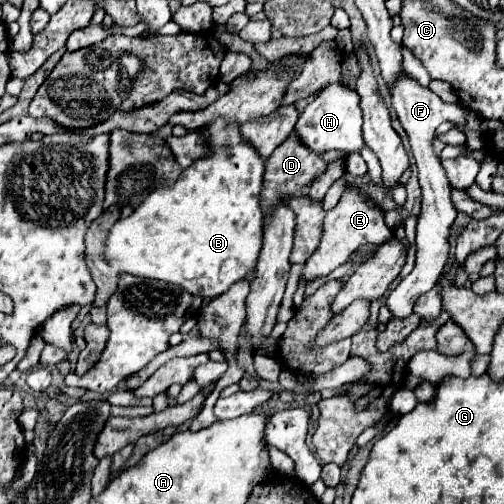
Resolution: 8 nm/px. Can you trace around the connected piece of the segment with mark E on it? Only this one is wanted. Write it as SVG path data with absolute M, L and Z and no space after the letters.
M350 187L342 195L338 205L326 213L326 217L324 217L324 233L322 233L320 245L312 253L312 257L308 257L308 261L304 263L304 271L302 271L300 279L304 283L310 283L310 281L314 281L318 277L326 277L336 267L344 265L350 259L350 255L354 251L358 251L358 247L368 245L368 243L382 245L382 243L386 243L390 239L392 239L392 231L386 227L384 213L376 207L374 199L368 193L364 193L362 189L358 189L358 187Z

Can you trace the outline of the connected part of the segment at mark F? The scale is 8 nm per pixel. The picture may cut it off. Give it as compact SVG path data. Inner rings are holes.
M408 75L402 77L402 81L398 81L394 85L392 91L392 105L398 113L398 119L410 139L410 149L418 167L418 181L420 181L420 189L422 189L422 209L420 209L420 217L418 217L418 227L416 227L416 265L412 269L412 273L408 277L404 277L388 295L388 307L394 313L394 317L408 317L412 313L414 301L430 291L434 287L434 283L438 281L440 273L446 269L448 259L450 259L450 227L458 215L452 199L450 199L450 183L446 177L444 167L440 165L440 157L434 155L432 149L432 139L434 133L438 129L438 125L444 122L453 122L461 125L465 123L464 111L458 105L448 105L444 103L438 95L434 95L430 89L424 89L422 85L418 85L414 79L410 79Z

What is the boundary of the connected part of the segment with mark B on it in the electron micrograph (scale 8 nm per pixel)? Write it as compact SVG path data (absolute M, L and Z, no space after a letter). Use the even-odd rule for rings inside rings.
M216 119L216 123L204 131L204 137L210 139L208 145L212 155L184 169L174 185L154 189L132 211L132 215L120 217L106 237L104 257L118 273L168 281L184 287L192 295L212 299L256 269L262 249L262 213L258 195L262 187L264 161L252 145L242 143L240 127L226 125L224 119Z

